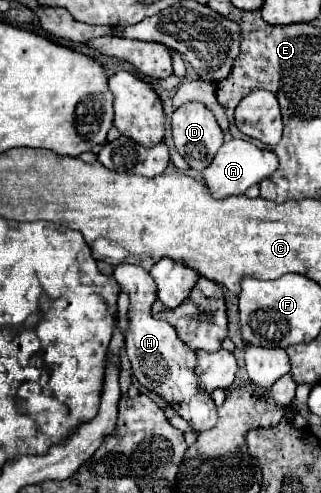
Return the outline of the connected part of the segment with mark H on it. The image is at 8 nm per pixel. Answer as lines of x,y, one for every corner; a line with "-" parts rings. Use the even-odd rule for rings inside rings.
121,263
113,271
115,281
119,283
119,289
123,289
129,295
129,311
127,311
127,323
129,329
125,333
125,349
127,357
133,365
133,373
139,379
139,383
155,391
157,395
163,395
177,413
189,421
189,425
197,431
207,431
217,421
217,409
211,401
211,397
203,397
203,393
197,391
195,385
195,353
177,337
175,329
167,321
157,321
151,315
151,305
155,303
155,283
151,281
151,275
131,263

